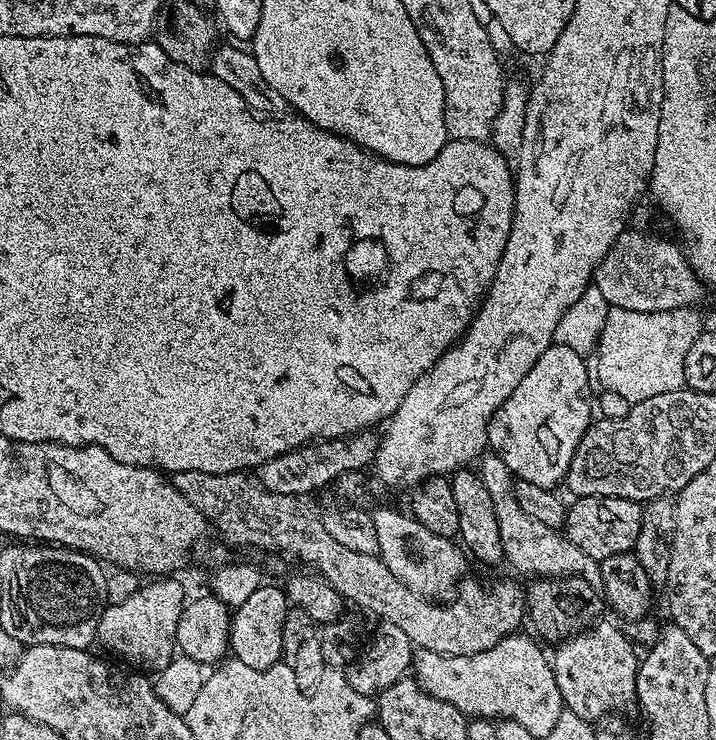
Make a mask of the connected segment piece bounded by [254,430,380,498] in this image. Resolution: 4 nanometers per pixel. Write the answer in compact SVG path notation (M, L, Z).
M365 430L352 436L339 436L337 440L313 440L293 452L278 454L278 458L270 458L262 462L254 470L254 478L258 483L274 494L307 497L307 492L316 492L319 488L327 489L338 477L338 474L358 471L373 459L380 436L375 431Z

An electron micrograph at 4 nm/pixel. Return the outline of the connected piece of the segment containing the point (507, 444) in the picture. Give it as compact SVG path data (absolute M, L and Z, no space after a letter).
M553 342L546 354L542 354L542 358L530 366L530 374L518 382L514 394L510 394L510 398L506 398L506 402L502 402L502 406L498 406L490 418L487 447L500 455L516 480L551 489L563 481L574 458L574 450L578 450L578 442L582 442L582 434L586 434L588 425L594 419L594 404L588 401L590 387L584 362L585 357L570 350L568 346Z

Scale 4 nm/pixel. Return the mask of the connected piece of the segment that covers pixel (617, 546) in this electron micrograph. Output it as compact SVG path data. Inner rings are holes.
M582 496L573 499L571 502L573 504L569 503L566 508L562 531L570 542L574 542L574 546L578 546L586 554L590 554L590 558L599 562L614 554L632 552L635 549L642 509L637 501L627 500L626 498L610 498L609 496Z

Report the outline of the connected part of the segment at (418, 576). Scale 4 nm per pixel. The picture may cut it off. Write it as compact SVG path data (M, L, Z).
M380 508L372 512L380 559L407 588L414 590L416 596L436 602L455 593L460 581L465 579L467 572L464 571L470 565L465 549L455 539L431 533L413 515L404 512L396 508Z

